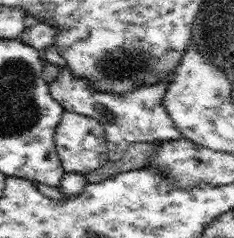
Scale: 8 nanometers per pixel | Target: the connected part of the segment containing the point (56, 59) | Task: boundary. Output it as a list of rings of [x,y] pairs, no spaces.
[[[54,45],[46,47],[43,54],[49,63],[64,71],[64,75],[59,75],[48,83],[53,99],[56,99],[64,109],[86,115],[101,123],[105,130],[107,157],[110,161],[118,161],[123,158],[127,147],[137,141],[157,145],[183,139],[182,133],[175,127],[174,121],[164,106],[165,90],[171,77],[163,79],[159,83],[146,83],[146,85],[135,87],[133,91],[117,95],[108,91],[97,91],[86,79],[81,79],[72,72],[68,72],[65,58]]]

